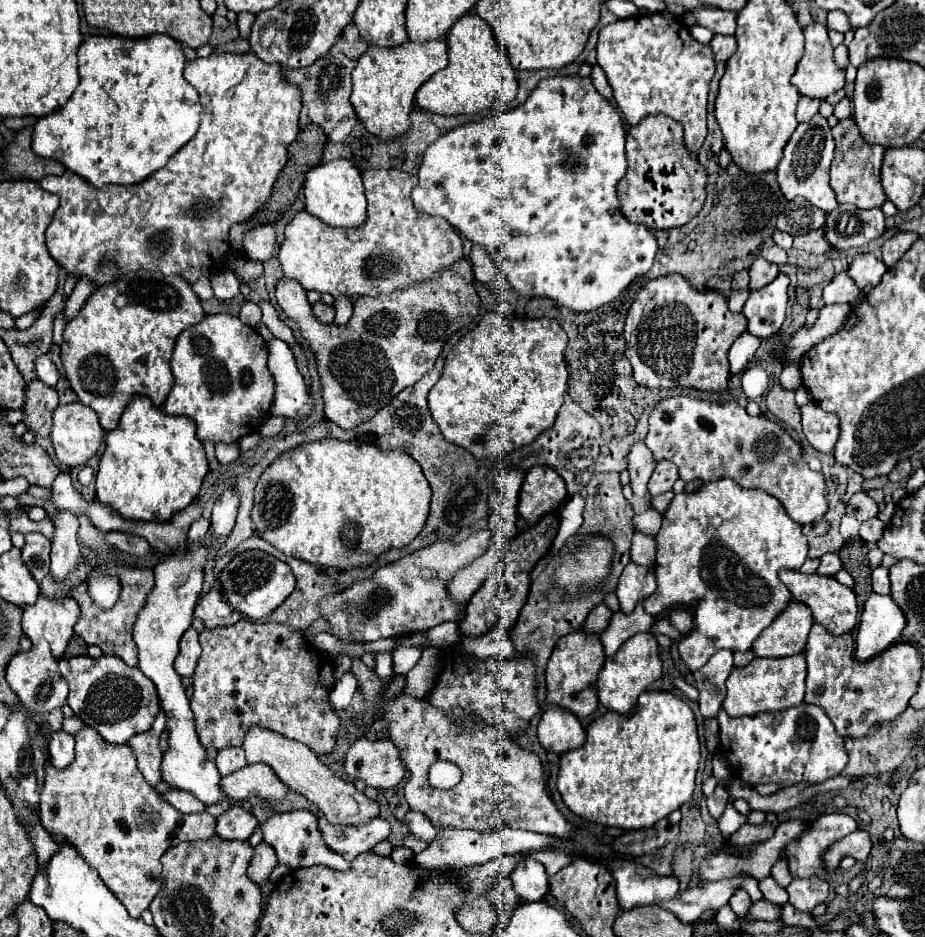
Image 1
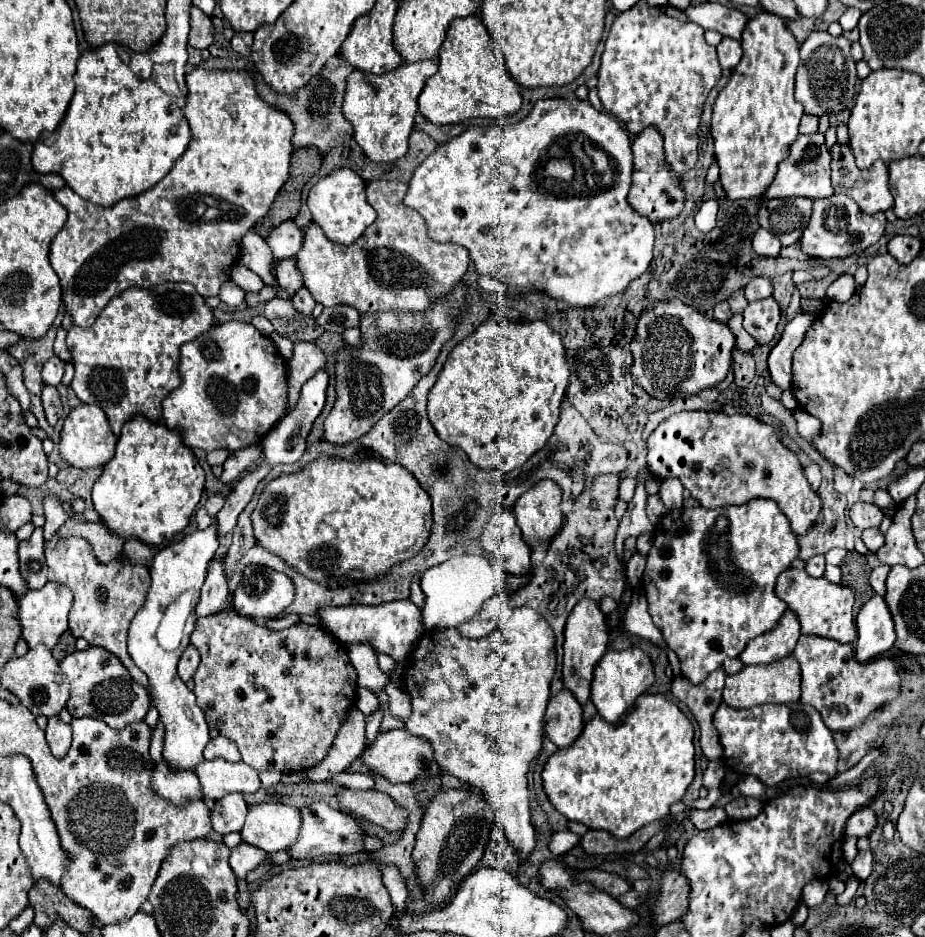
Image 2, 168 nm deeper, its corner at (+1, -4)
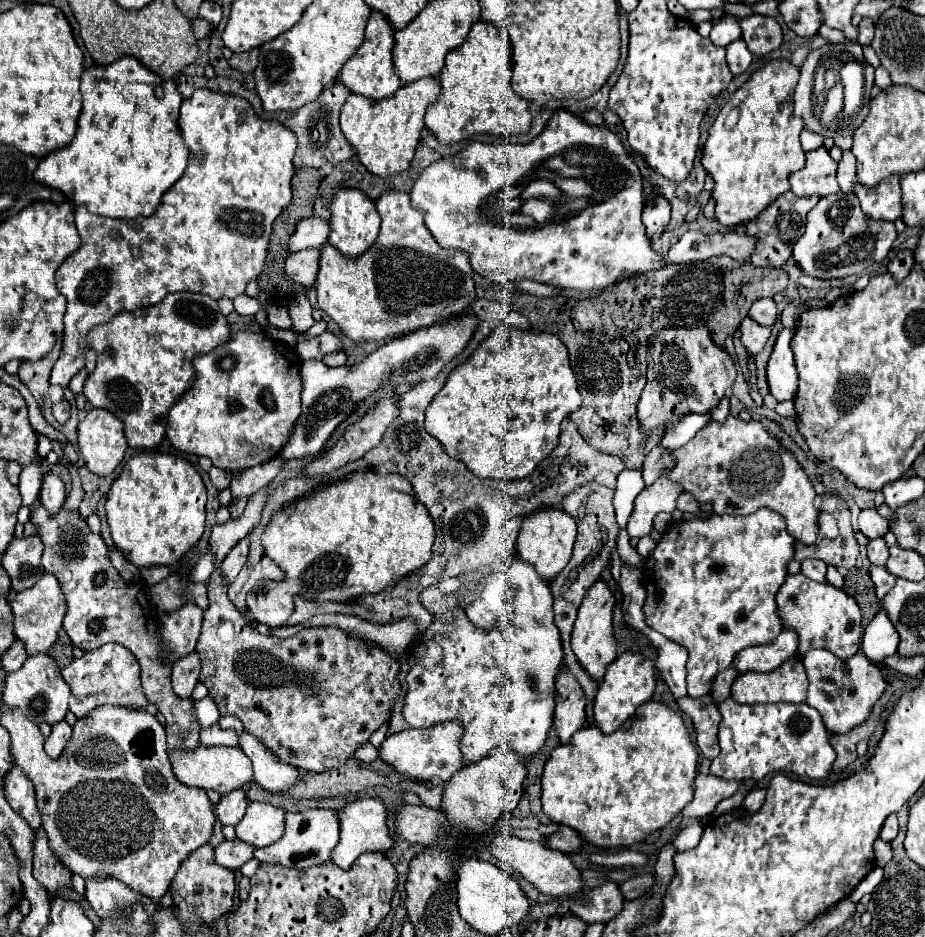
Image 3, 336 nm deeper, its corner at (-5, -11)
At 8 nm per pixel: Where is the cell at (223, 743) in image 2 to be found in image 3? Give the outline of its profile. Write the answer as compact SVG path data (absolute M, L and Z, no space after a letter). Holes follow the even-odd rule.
M219 724L201 728L201 744L237 744L235 730L223 730Z

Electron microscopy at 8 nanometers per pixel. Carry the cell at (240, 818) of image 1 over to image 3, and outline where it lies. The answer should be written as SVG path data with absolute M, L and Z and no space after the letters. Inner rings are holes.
M235 790L227 796L221 796L219 804L215 806L215 814L217 814L217 820L221 824L231 824L235 826L243 816L245 816L245 810L247 810L247 796L243 790Z

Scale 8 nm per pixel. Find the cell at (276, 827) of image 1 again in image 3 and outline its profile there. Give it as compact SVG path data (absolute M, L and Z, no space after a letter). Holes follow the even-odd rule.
M249 802L243 820L235 826L237 838L255 848L273 844L283 834L283 816L285 812L281 808L263 802Z

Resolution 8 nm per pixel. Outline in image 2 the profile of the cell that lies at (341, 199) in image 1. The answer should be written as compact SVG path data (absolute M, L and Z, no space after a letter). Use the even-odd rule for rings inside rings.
M349 167L335 169L329 175L321 177L309 191L307 205L313 213L313 223L317 223L331 241L341 245L349 245L357 241L377 217L373 207L365 199L365 181Z

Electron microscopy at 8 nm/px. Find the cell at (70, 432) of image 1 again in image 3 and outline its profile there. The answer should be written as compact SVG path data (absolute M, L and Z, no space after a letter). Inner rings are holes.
M89 410L79 422L79 452L91 472L113 474L127 452L123 422L109 410Z

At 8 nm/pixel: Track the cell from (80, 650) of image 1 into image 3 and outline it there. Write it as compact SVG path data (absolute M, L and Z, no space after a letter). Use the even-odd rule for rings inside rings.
M61 630L61 632L59 632L57 644L53 644L53 646L49 648L49 652L47 652L47 654L57 662L57 666L59 666L59 668L69 666L69 662L73 660L73 644L69 642L69 636L65 634L65 630Z

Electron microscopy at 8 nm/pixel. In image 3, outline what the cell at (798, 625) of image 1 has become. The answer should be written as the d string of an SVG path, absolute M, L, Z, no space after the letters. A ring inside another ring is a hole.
M785 628L773 642L761 646L749 646L737 652L733 658L733 668L737 672L769 672L779 664L787 662L797 654L797 636L789 628Z

